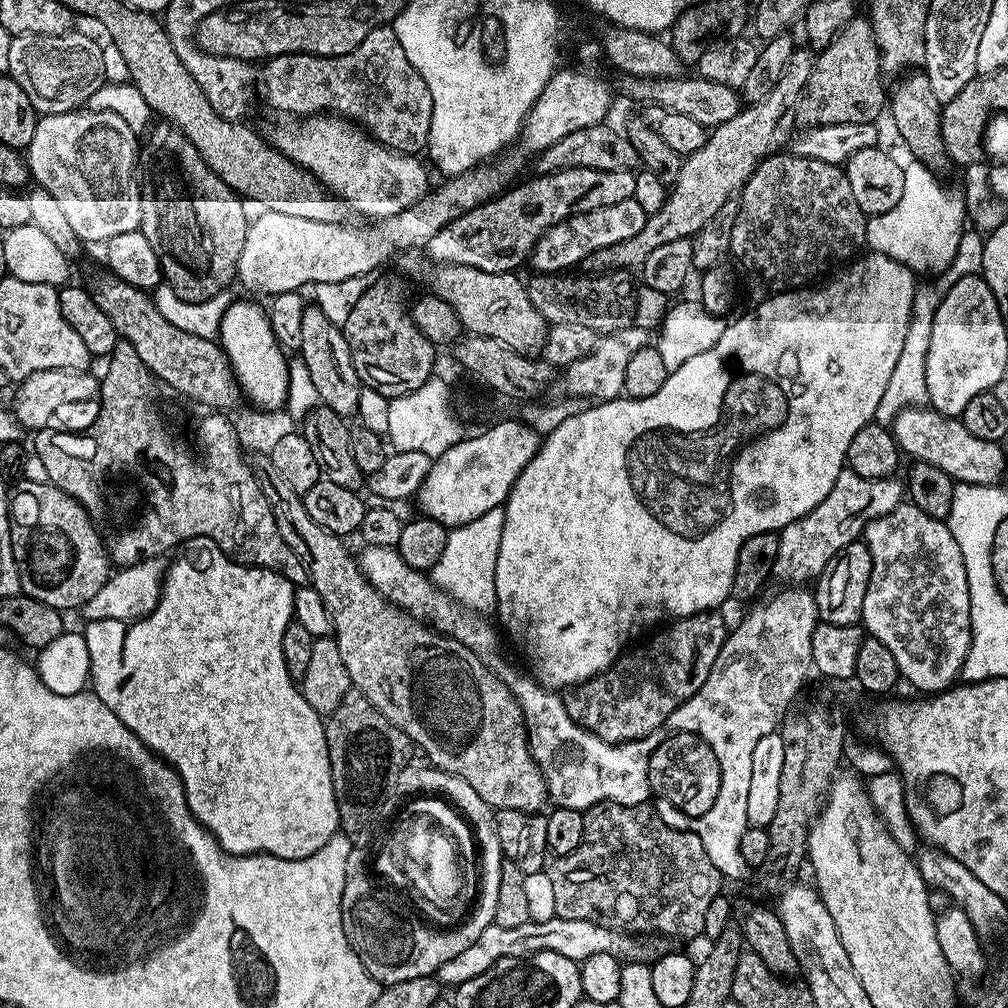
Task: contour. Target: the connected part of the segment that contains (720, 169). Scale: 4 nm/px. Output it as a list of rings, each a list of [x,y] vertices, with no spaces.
[[[797,47],[793,50],[782,70],[782,78],[778,78],[778,82],[767,96],[759,102],[753,103],[756,104],[753,108],[745,107],[737,116],[730,118],[730,122],[722,122],[716,128],[711,129],[708,140],[702,147],[681,163],[678,178],[675,184],[671,185],[668,201],[662,206],[662,210],[658,210],[658,214],[648,217],[642,230],[638,230],[638,234],[634,234],[634,238],[626,238],[626,242],[616,242],[614,246],[603,248],[588,256],[586,264],[587,267],[592,267],[593,273],[607,274],[613,270],[639,269],[646,262],[646,258],[650,258],[650,254],[654,254],[654,250],[666,246],[666,242],[678,242],[695,237],[696,232],[702,230],[702,226],[706,226],[706,222],[710,222],[710,218],[714,218],[714,214],[718,214],[723,203],[733,199],[743,189],[744,183],[754,174],[756,165],[760,163],[761,159],[779,153],[783,149],[780,147],[784,143],[785,147],[793,139],[792,127],[797,127],[798,124],[796,111],[814,63],[813,53],[807,47],[804,48]]]

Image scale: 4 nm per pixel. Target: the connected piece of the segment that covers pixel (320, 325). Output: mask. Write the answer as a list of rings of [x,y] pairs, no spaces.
[[[305,307],[298,356],[304,361],[306,370],[310,370],[314,390],[318,390],[320,395],[320,404],[334,410],[339,416],[351,417],[358,406],[362,385],[358,378],[358,370],[354,370],[354,358],[350,354],[348,337],[344,335],[343,327],[339,323],[335,324],[322,309]]]

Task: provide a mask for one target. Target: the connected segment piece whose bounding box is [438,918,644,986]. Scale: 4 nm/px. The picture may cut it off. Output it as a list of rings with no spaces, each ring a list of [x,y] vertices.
[[[553,918],[537,920],[522,926],[498,926],[496,923],[486,926],[482,934],[462,954],[450,958],[440,968],[438,979],[441,985],[458,986],[462,982],[470,982],[470,978],[478,978],[478,974],[486,974],[494,962],[507,956],[528,956],[532,952],[553,952],[562,954],[562,958],[570,958],[583,962],[590,954],[610,954],[617,958],[640,960],[644,956],[644,948],[636,940],[635,935],[624,930],[617,930],[607,924],[597,924],[594,920],[575,920],[574,918]]]

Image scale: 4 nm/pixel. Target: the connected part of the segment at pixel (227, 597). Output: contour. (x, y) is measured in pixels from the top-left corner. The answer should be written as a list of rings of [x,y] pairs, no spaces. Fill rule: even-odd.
[[[215,546],[204,547],[208,548],[196,548],[189,556],[180,556],[170,564],[162,581],[159,604],[147,616],[129,623],[125,636],[120,633],[122,624],[118,620],[98,620],[89,623],[88,629],[83,629],[89,648],[90,684],[96,687],[94,696],[117,715],[149,752],[163,758],[176,769],[192,817],[209,836],[215,838],[222,851],[231,856],[251,856],[254,852],[265,852],[278,858],[301,860],[322,850],[322,846],[330,842],[330,838],[340,828],[340,807],[334,798],[324,720],[321,713],[316,712],[310,702],[306,702],[303,692],[284,669],[283,632],[294,620],[294,584],[289,577],[267,566],[242,564],[225,556]]]

